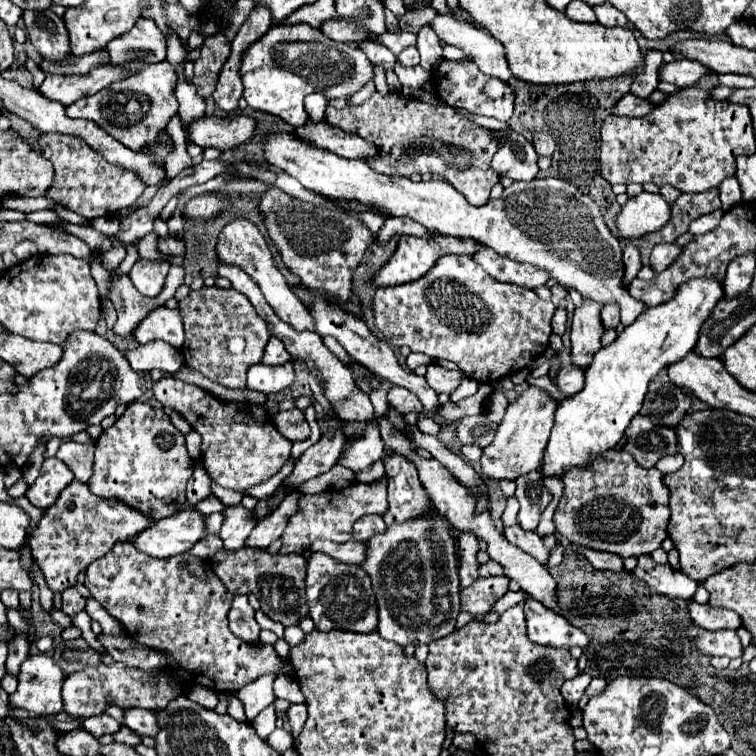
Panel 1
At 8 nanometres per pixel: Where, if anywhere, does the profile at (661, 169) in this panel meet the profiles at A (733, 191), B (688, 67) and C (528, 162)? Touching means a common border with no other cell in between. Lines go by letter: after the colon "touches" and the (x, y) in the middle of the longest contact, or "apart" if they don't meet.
A: touches (724, 179)
B: touches (697, 82)
C: apart

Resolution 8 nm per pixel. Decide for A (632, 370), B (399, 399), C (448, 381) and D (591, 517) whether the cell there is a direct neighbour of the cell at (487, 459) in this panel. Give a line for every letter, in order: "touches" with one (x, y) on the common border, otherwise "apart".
A: touches (549, 436)
B: apart
C: apart
D: apart

